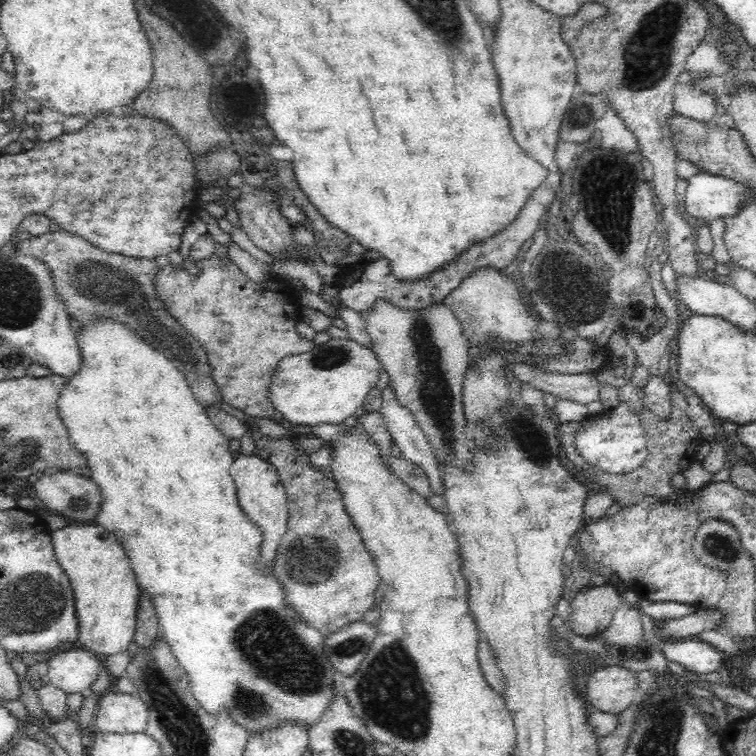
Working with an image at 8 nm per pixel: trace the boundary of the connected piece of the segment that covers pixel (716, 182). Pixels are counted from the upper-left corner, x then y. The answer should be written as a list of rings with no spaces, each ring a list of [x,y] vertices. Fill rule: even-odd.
[[[696,173],[686,181],[686,194],[681,206],[686,219],[694,227],[709,227],[717,218],[735,217],[746,196],[750,195],[743,184],[711,173]]]

